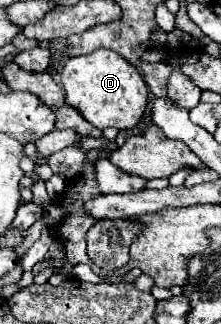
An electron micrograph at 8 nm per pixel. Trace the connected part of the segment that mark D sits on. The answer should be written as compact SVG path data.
M100 48L86 56L68 58L60 78L66 102L100 130L108 126L114 126L118 130L134 128L146 110L148 86L144 84L138 70L114 50Z

